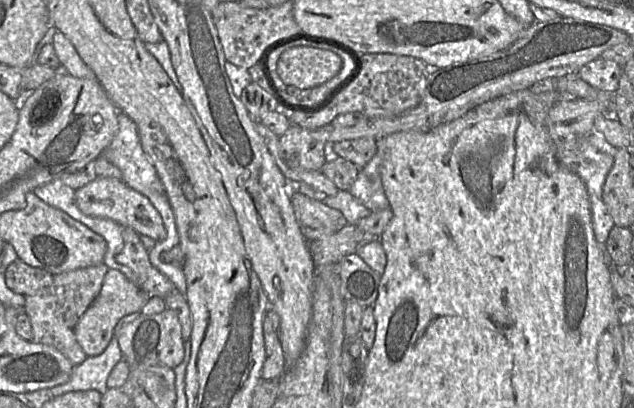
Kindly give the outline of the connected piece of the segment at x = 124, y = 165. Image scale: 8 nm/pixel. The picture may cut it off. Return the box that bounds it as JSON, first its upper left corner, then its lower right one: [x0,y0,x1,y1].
[101,113,180,267]

